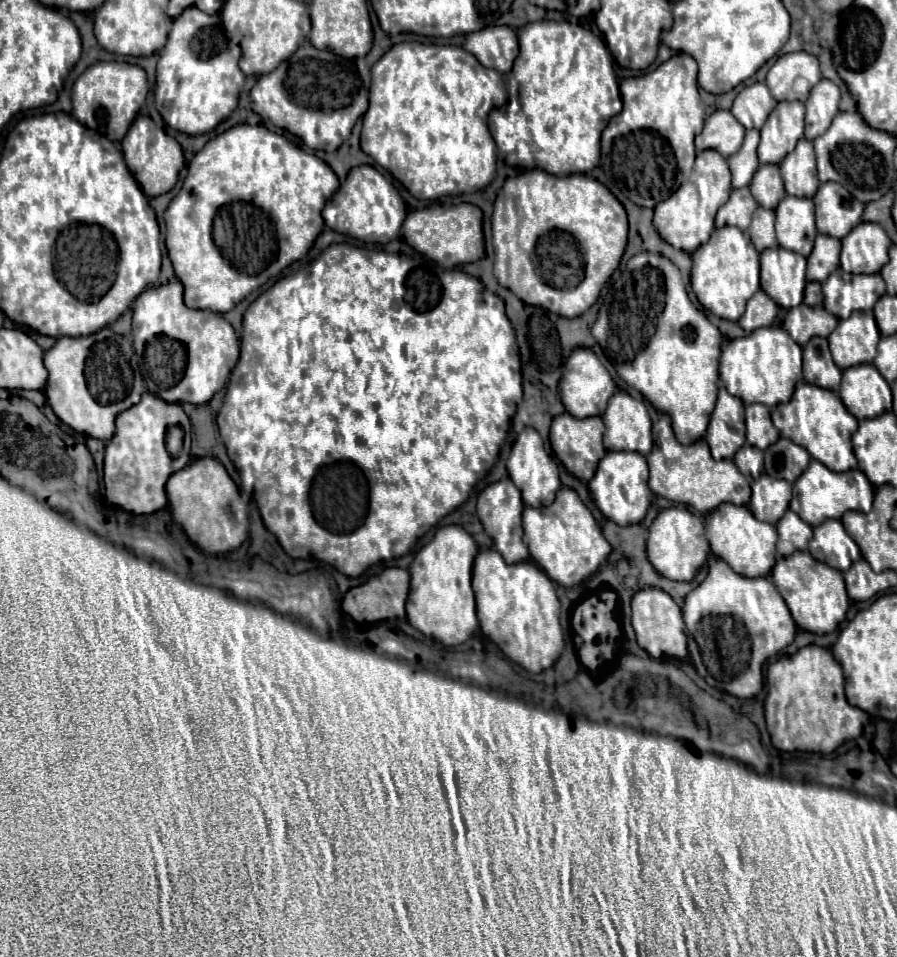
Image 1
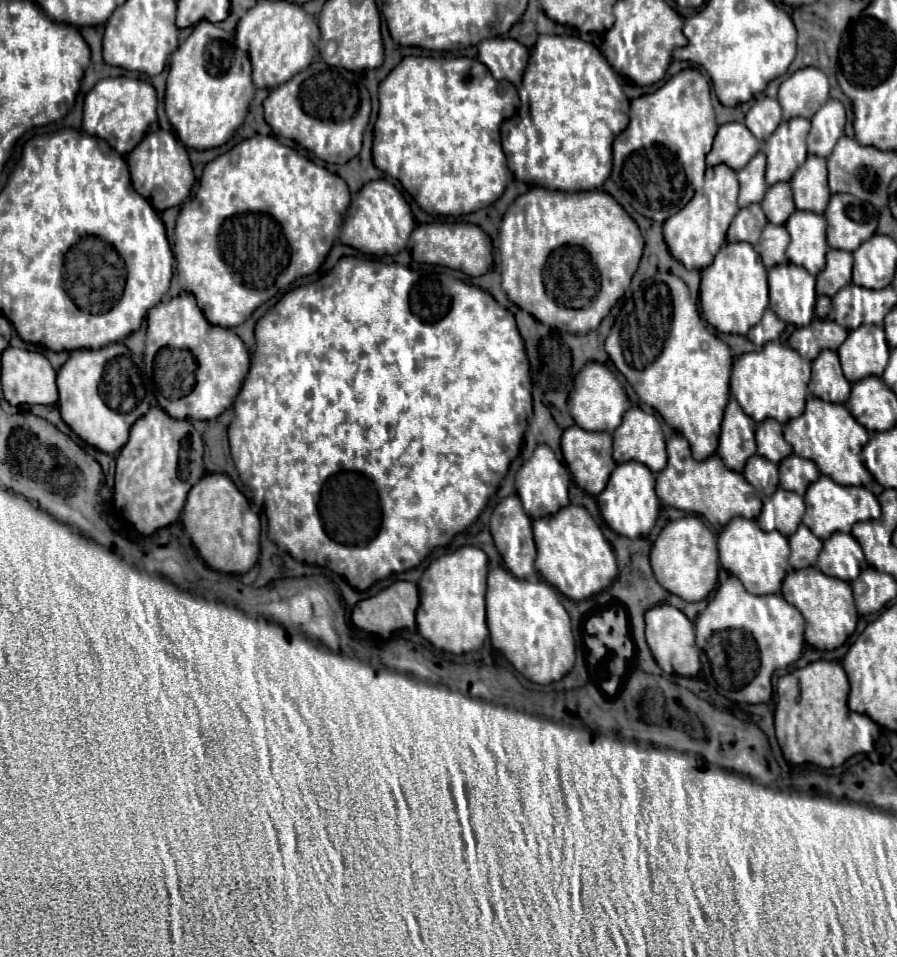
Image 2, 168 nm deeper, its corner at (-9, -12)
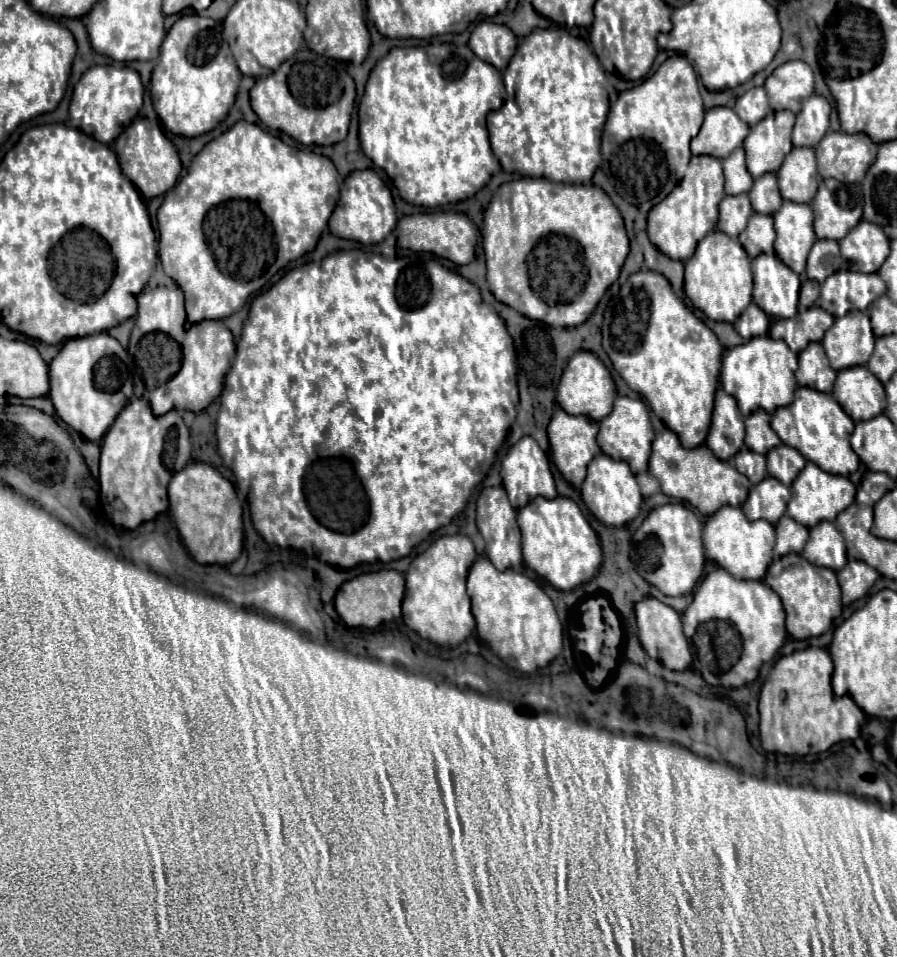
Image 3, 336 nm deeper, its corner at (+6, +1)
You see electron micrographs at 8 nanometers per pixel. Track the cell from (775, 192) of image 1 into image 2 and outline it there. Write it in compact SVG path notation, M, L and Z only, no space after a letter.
M777 182L775 186L769 186L761 206L771 224L785 224L787 218L795 212L791 186L787 182Z

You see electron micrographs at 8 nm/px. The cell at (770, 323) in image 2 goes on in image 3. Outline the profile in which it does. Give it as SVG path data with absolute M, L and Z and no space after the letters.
M750 303L748 309L736 319L734 327L748 341L752 337L764 337L764 335L768 335L770 319L768 319L768 315L756 303Z

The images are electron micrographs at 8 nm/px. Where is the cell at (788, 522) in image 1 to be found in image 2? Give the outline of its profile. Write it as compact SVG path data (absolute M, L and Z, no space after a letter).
M801 524L795 530L795 534L789 536L789 546L791 546L789 564L793 568L807 568L807 566L815 564L817 554L823 548L823 542L807 526Z

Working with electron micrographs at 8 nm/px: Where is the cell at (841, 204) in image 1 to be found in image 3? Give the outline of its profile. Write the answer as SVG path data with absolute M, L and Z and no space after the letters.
M824 179L812 201L814 233L818 239L840 241L862 219L864 197L860 185Z

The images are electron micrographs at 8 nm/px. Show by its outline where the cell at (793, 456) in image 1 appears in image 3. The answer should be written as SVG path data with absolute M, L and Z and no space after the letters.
M778 445L766 455L766 459L768 459L768 475L776 477L788 487L792 485L800 469L806 465L806 459L794 447L788 445Z

